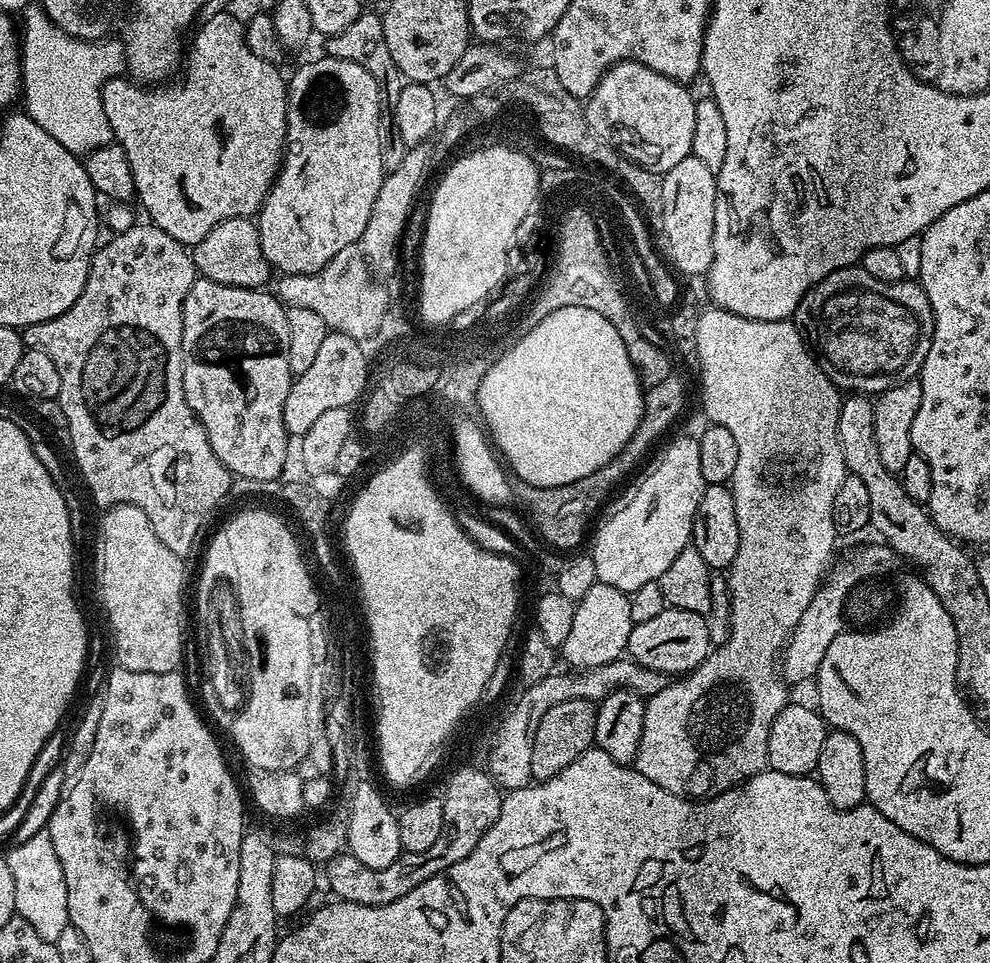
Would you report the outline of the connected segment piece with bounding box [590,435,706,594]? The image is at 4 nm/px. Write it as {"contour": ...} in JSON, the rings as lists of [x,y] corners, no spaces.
{"contour":[[[695,435],[693,436],[676,436],[664,448],[664,453],[660,456],[660,461],[656,464],[656,469],[641,482],[636,488],[636,493],[617,510],[613,516],[608,516],[600,524],[600,529],[596,532],[596,537],[592,540],[592,548],[590,548],[590,555],[594,558],[594,570],[596,571],[596,578],[599,583],[606,586],[614,586],[623,592],[632,593],[638,590],[638,586],[646,586],[646,582],[659,582],[662,574],[666,574],[667,568],[670,567],[670,562],[674,562],[674,558],[678,558],[678,554],[682,554],[682,550],[689,547],[692,539],[692,527],[694,526],[694,510],[698,510],[698,502],[702,499],[702,494],[706,487],[704,479],[702,478],[702,454],[700,453],[700,442]]]}

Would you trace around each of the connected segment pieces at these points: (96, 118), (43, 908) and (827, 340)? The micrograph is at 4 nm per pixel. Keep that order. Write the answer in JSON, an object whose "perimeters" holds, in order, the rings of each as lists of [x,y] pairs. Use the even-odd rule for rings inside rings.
{"perimeters":[[[[30,2],[22,13],[22,35],[20,41],[20,83],[22,96],[24,92],[23,111],[27,112],[50,138],[58,138],[66,150],[75,156],[83,157],[89,152],[113,143],[112,127],[106,118],[106,110],[102,110],[102,90],[108,80],[116,76],[124,76],[128,67],[128,50],[119,39],[105,39],[103,42],[84,40],[81,36],[71,36],[57,26],[44,12],[39,2]]],[[[48,831],[34,834],[27,842],[13,843],[6,853],[10,874],[14,877],[15,915],[20,916],[42,938],[60,942],[64,931],[69,931],[68,907],[66,906],[66,874],[62,874],[62,862],[54,851],[54,842]]],[[[859,266],[838,270],[815,284],[802,302],[798,302],[794,323],[826,378],[848,394],[879,394],[907,380],[917,379],[926,362],[926,354],[930,354],[934,334],[930,298],[926,298],[921,284],[912,278],[879,280]]]]}

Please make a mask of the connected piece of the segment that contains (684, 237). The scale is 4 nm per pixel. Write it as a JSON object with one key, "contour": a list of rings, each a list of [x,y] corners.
{"contour":[[[690,155],[682,158],[678,166],[663,173],[660,185],[662,206],[658,210],[658,216],[660,228],[664,231],[663,255],[681,277],[682,275],[703,277],[714,258],[716,174],[703,162],[698,162],[698,158]]]}

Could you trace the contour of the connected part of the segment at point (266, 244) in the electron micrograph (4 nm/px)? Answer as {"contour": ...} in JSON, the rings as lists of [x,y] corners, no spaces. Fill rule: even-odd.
{"contour":[[[320,54],[317,60],[308,60],[287,81],[288,109],[286,110],[286,143],[284,144],[284,159],[280,166],[280,173],[276,176],[264,205],[258,213],[258,227],[260,241],[262,242],[262,254],[266,254],[269,264],[277,273],[297,276],[298,274],[314,274],[338,254],[338,250],[346,250],[346,246],[357,243],[362,233],[366,230],[366,222],[370,222],[370,210],[374,210],[374,198],[378,198],[378,190],[385,178],[382,166],[382,154],[384,153],[384,140],[380,136],[380,88],[381,81],[358,66],[358,62],[346,62],[346,58],[334,58],[327,54]]]}

